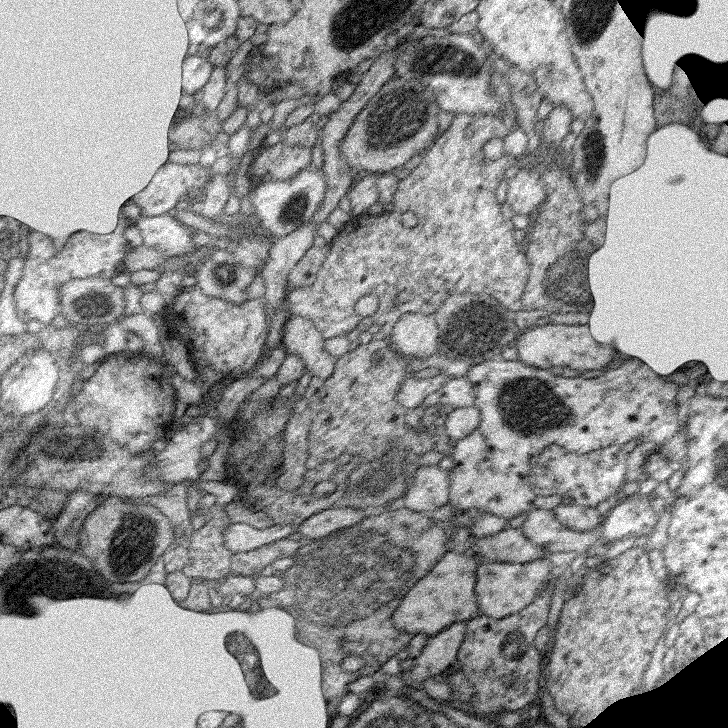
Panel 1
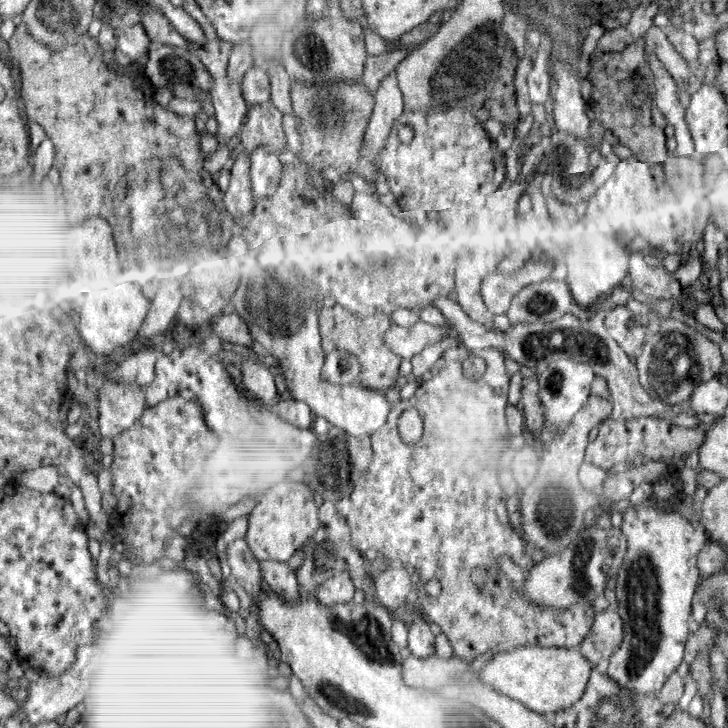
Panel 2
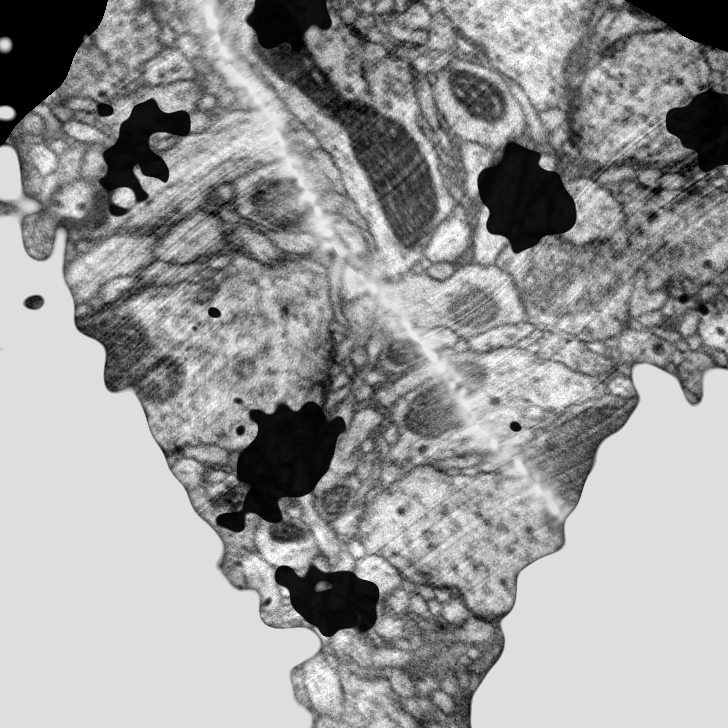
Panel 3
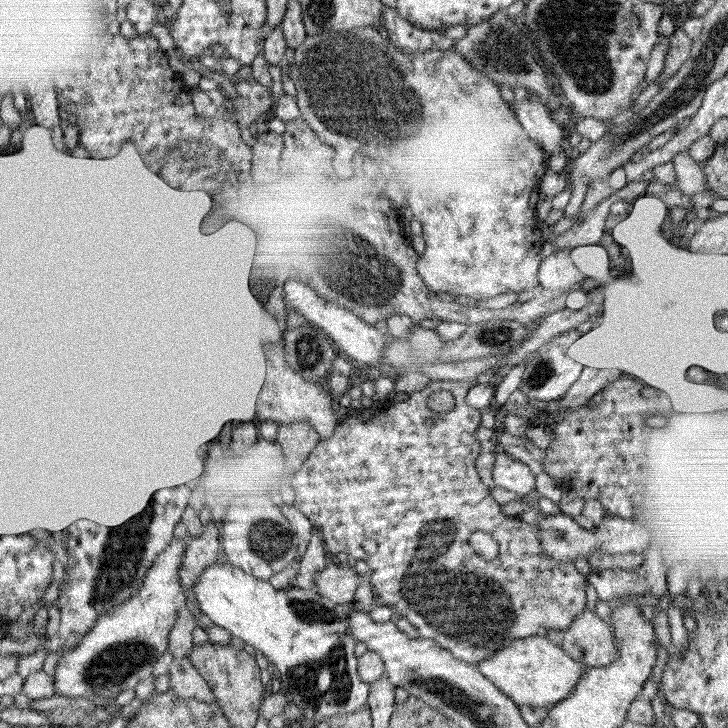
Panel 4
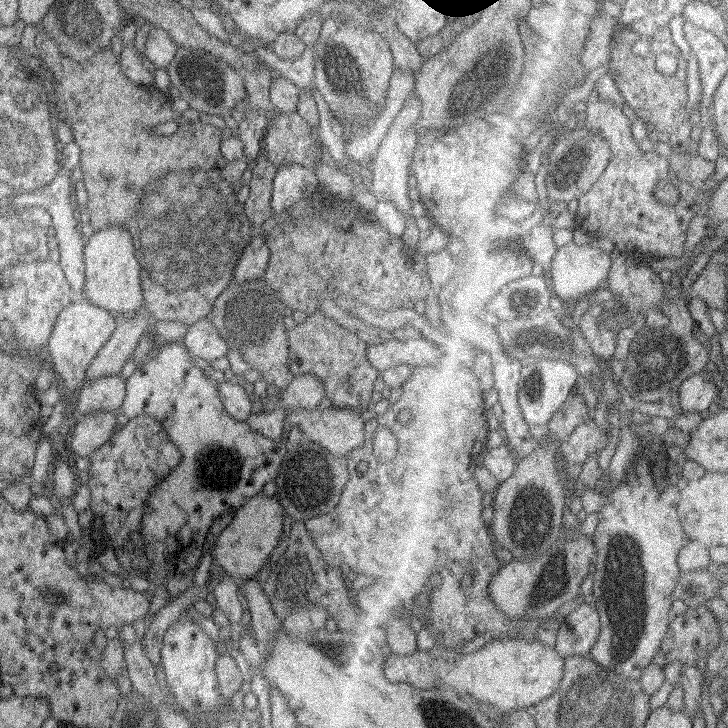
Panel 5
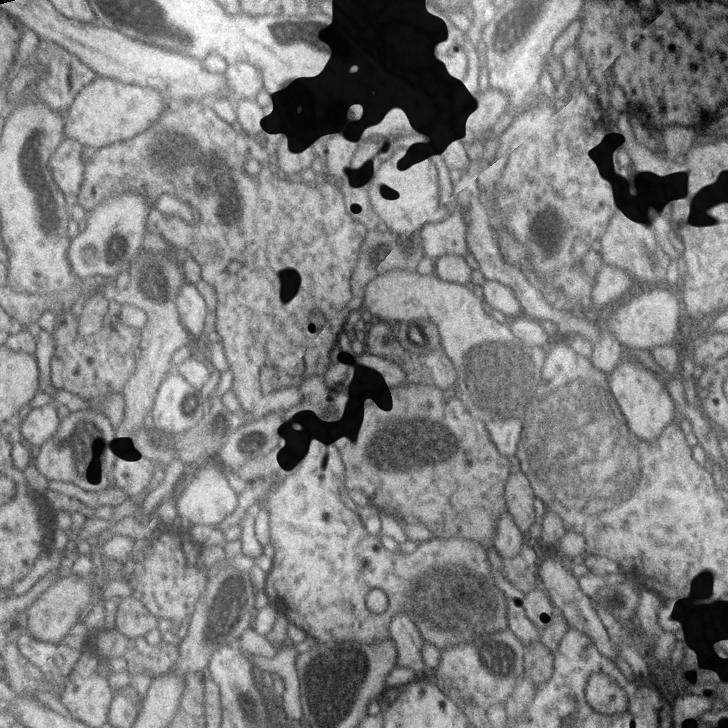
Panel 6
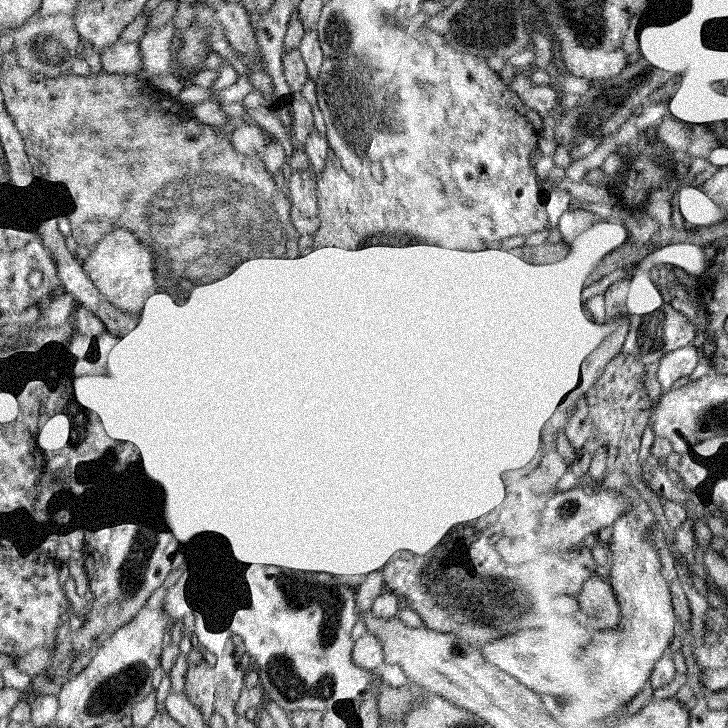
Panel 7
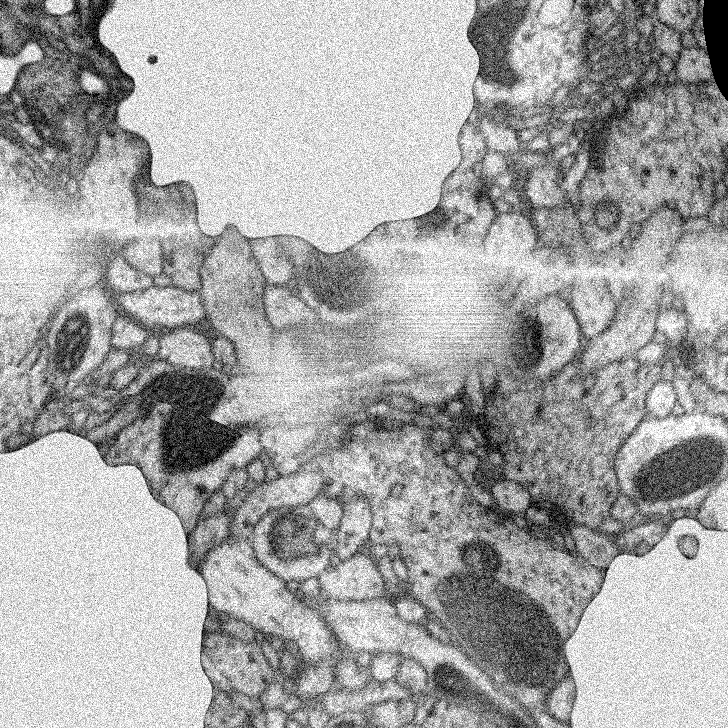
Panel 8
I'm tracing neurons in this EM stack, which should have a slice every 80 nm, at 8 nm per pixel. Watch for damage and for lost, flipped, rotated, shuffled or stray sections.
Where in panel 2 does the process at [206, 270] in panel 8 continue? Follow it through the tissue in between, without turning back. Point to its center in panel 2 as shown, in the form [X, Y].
[282, 302]

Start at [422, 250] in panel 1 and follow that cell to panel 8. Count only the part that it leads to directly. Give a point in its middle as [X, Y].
[516, 598]

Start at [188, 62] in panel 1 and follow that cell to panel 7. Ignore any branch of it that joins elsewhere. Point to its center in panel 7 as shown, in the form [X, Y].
[674, 365]

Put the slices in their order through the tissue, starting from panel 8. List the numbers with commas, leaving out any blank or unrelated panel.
8, 3, 4, 7, 6, 2, 5, 1

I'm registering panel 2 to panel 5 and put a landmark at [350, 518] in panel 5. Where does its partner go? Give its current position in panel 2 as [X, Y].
[378, 502]

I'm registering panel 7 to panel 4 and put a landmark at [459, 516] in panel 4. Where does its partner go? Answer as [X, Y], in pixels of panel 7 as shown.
[488, 518]

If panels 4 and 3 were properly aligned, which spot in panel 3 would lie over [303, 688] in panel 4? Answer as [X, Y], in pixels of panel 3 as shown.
[84, 185]

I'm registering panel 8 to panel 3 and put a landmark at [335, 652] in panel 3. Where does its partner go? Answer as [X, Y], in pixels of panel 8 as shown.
[626, 233]

